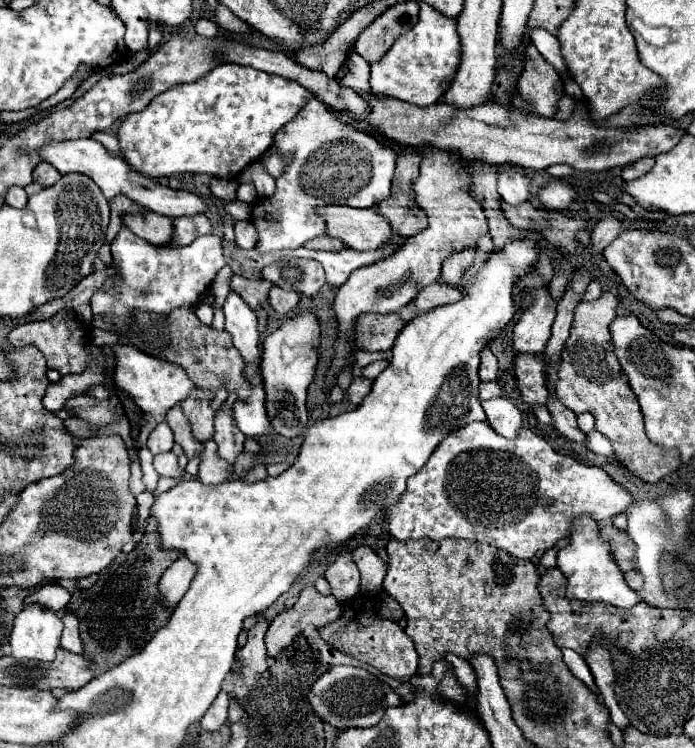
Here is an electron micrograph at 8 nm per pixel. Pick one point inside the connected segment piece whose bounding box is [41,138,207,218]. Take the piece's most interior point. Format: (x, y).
(111, 173)

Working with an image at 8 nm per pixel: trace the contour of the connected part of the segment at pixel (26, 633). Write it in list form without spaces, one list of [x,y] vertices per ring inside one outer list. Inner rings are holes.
[[[41,604],[25,606],[17,618],[11,632],[11,656],[17,660],[55,660],[59,648],[59,638],[63,632],[63,622],[55,610]]]

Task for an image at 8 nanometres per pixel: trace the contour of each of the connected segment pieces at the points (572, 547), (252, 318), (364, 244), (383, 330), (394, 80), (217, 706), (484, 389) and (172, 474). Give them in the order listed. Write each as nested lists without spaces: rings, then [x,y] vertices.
[[[583,516],[573,524],[569,544],[563,550],[559,550],[557,568],[567,578],[567,598],[569,600],[581,600],[583,604],[603,602],[603,604],[611,604],[619,608],[633,608],[635,604],[641,602],[637,592],[627,586],[623,572],[619,570],[619,566],[613,562],[609,554],[607,542],[599,538],[597,522],[591,518]]]
[[[231,292],[223,306],[225,314],[225,330],[231,334],[235,348],[247,364],[259,362],[259,330],[257,330],[257,314],[245,304],[241,296]]]
[[[323,206],[317,210],[327,226],[327,234],[339,238],[355,250],[377,250],[393,242],[391,224],[371,208],[357,210],[349,206]]]
[[[361,314],[355,322],[355,346],[365,352],[391,350],[401,328],[397,314]]]
[[[425,2],[419,4],[423,4],[419,22],[403,34],[403,38],[399,38],[379,62],[371,64],[371,88],[377,94],[393,96],[415,106],[431,106],[439,102],[457,74],[461,40],[457,34],[457,20],[439,14]]]
[[[221,692],[215,702],[209,706],[205,716],[201,718],[201,726],[209,732],[219,730],[227,722],[227,708],[229,708],[229,696],[227,692]]]
[[[481,382],[479,384],[479,398],[481,400],[489,400],[489,398],[497,398],[501,396],[503,390],[499,386],[499,382]]]
[[[165,452],[165,454],[155,456],[153,466],[155,466],[155,470],[157,470],[161,476],[169,476],[169,478],[175,478],[175,480],[181,480],[183,474],[185,474],[185,472],[179,468],[177,456],[175,456],[173,452]]]

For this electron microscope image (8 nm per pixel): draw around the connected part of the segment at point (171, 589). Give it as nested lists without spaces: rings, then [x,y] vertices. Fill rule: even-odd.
[[[181,554],[179,560],[175,560],[169,570],[165,570],[163,578],[159,580],[159,590],[163,594],[163,604],[167,608],[175,608],[177,602],[183,598],[183,594],[189,590],[189,584],[195,576],[197,568],[191,566],[187,556]]]

